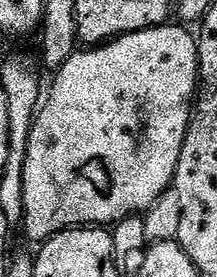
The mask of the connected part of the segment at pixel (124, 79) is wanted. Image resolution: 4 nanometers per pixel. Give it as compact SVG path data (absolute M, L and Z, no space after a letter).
M162 25L148 27L142 31L132 31L126 35L119 35L116 39L110 39L107 43L93 45L88 49L78 49L52 76L53 88L50 91L48 88L43 99L43 106L36 113L27 145L25 176L23 177L23 209L25 210L23 230L25 229L27 238L44 241L51 235L57 235L60 231L68 231L75 227L116 225L129 216L148 212L149 208L172 188L173 178L179 165L179 153L185 144L185 134L195 106L195 96L199 86L199 68L197 39L194 32L192 35L189 32L192 30L185 25L169 26Z

